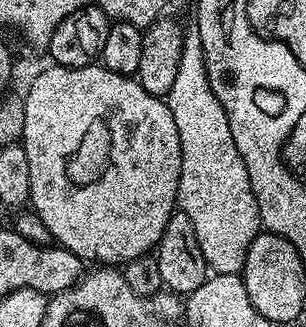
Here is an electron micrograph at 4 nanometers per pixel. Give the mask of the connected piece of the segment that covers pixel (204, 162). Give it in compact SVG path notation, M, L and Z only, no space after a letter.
M188 27L183 33L181 66L177 66L177 78L165 99L181 138L178 207L193 222L208 269L215 274L242 273L245 254L249 254L253 238L261 231L257 198L253 198L253 186L249 186L249 170L245 170L241 150L233 142L229 118L209 86L198 27Z

